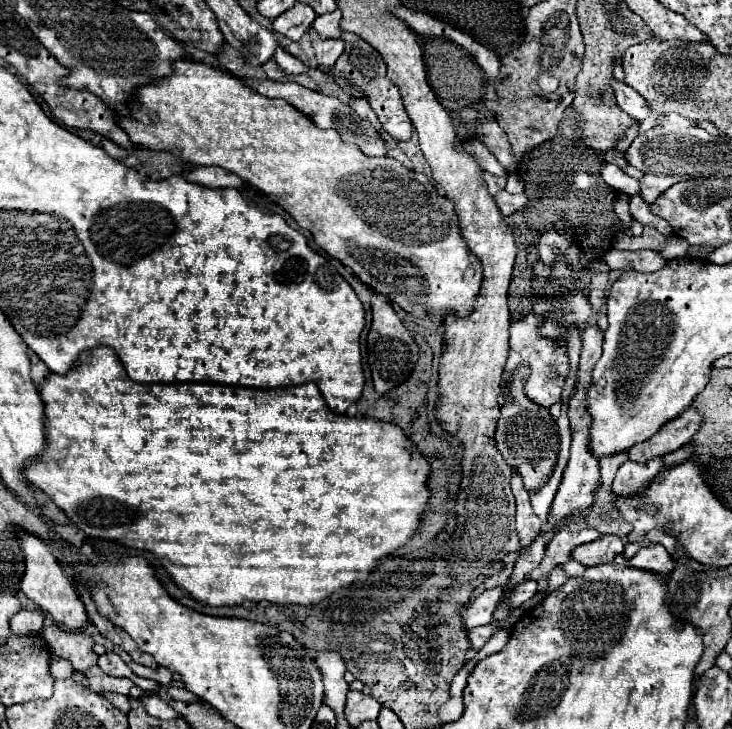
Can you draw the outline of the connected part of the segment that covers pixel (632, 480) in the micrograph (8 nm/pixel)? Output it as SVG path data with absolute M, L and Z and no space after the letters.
M651 459L645 465L625 461L619 467L617 477L613 481L613 493L615 495L637 495L637 493L641 493L643 489L649 487L649 483L655 479L655 475L659 473L661 467L663 467L661 459Z

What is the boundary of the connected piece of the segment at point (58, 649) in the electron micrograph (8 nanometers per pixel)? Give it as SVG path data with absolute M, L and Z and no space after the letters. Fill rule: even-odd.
M51 625L51 627L43 627L39 631L39 637L49 645L49 649L53 653L71 661L73 669L77 669L81 673L85 673L93 665L97 665L99 655L93 651L95 641L85 631L69 631L69 629Z

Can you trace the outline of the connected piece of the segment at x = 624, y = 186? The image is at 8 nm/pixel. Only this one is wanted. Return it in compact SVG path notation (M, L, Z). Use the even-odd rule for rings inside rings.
M607 163L603 169L601 169L601 175L603 175L603 181L627 195L635 195L637 193L637 179L629 177L627 173L623 173L617 165L611 165Z

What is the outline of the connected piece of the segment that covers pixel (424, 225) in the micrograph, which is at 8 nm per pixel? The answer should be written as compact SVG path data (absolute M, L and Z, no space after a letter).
M193 59L177 61L173 77L137 89L131 115L117 117L117 121L135 145L171 153L191 165L219 165L237 173L247 185L271 195L301 229L311 231L321 249L349 267L375 293L395 301L403 311L415 317L435 315L439 319L447 315L469 317L469 311L473 311L483 279L481 263L469 253L461 237L453 201L439 195L425 173L411 171L391 157L369 157L357 145L341 141L337 131L317 129L309 117L287 101L267 99L233 75Z

